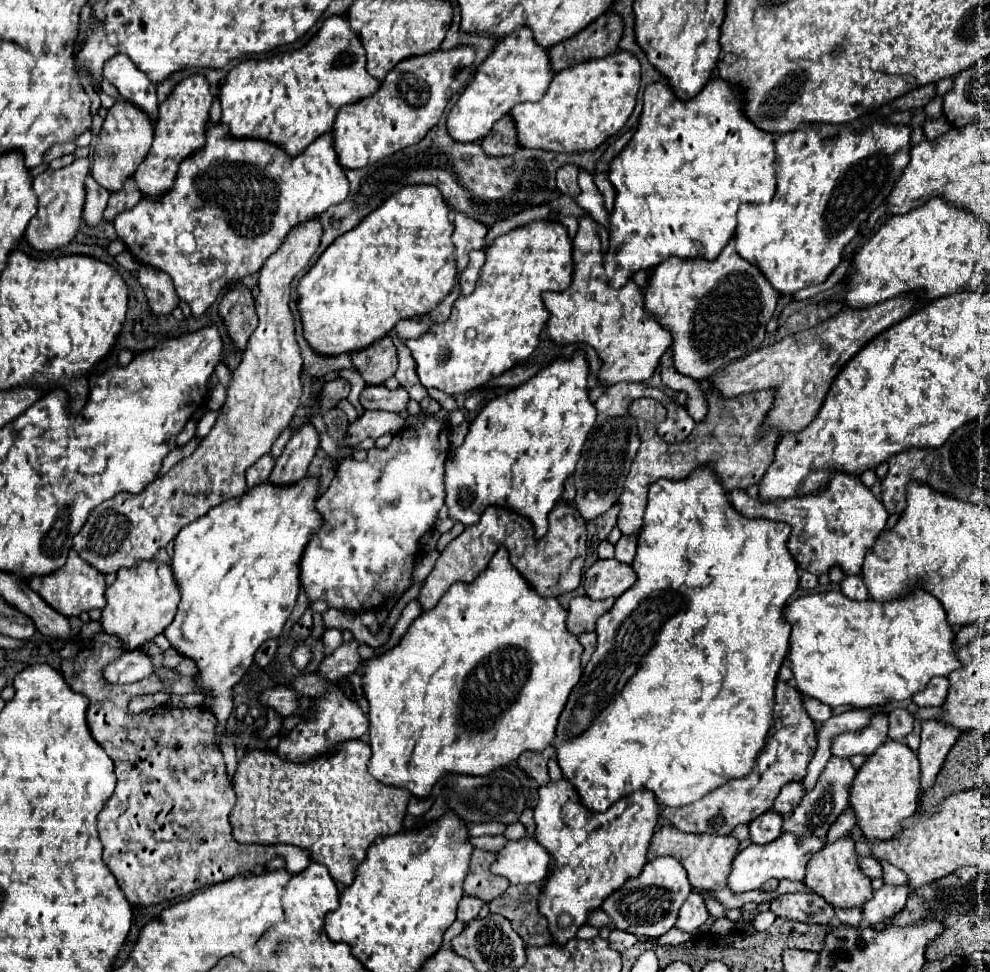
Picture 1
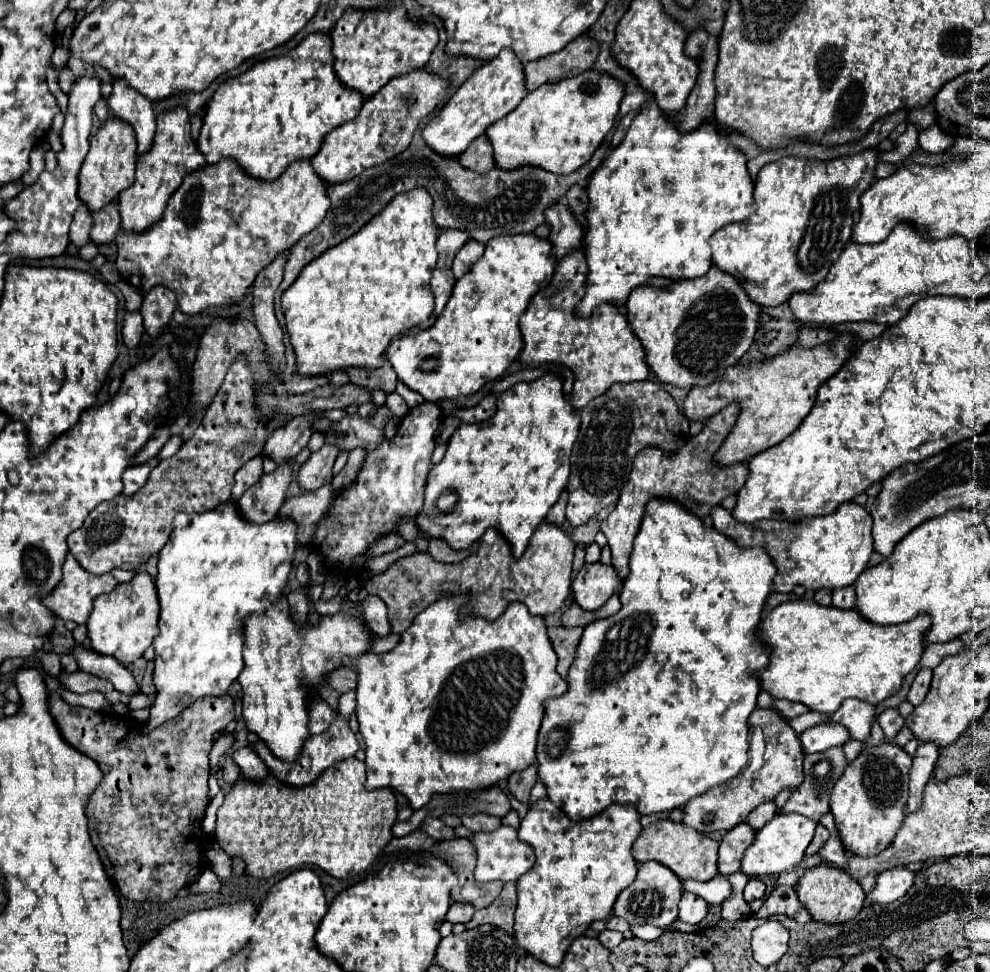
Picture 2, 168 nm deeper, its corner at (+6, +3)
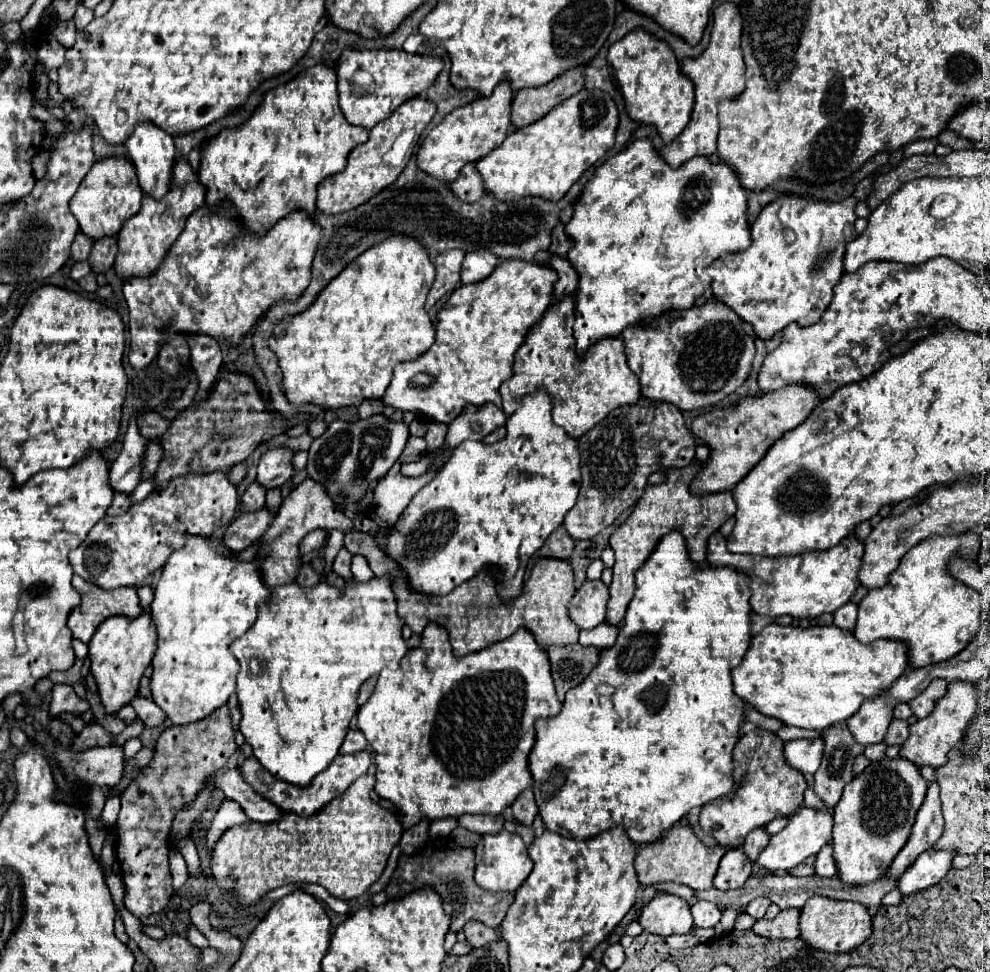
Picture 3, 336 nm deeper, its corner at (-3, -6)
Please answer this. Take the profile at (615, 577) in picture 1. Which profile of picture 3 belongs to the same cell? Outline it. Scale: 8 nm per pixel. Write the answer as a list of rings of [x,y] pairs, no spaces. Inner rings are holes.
[[[586,580],[568,602],[568,614],[572,622],[580,630],[596,628],[604,622],[608,598],[608,588],[602,584],[602,580]]]

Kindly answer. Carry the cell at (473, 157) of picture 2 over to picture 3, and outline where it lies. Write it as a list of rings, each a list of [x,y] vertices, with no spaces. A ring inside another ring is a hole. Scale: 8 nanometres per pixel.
[[[468,164],[468,166],[464,166],[464,170],[460,170],[460,176],[456,178],[456,182],[450,184],[450,190],[462,202],[478,202],[486,194],[484,182],[474,164]]]

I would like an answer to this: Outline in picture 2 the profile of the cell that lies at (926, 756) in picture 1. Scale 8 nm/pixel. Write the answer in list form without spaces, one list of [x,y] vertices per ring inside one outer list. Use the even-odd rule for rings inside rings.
[[[919,741],[917,753],[913,757],[913,767],[909,771],[909,799],[907,799],[907,811],[915,811],[921,805],[921,795],[927,785],[927,781],[933,775],[935,763],[939,757],[939,745],[933,741]]]

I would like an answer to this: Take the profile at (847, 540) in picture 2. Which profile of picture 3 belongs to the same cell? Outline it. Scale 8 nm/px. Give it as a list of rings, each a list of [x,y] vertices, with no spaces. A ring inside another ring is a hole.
[[[716,532],[708,538],[706,562],[710,566],[732,566],[734,570],[746,574],[752,588],[750,606],[752,612],[762,616],[792,616],[794,620],[818,618],[824,612],[834,614],[840,606],[844,606],[854,590],[858,588],[856,574],[860,570],[860,560],[864,554],[864,544],[854,536],[844,538],[838,546],[824,552],[808,552],[792,558],[760,558],[754,554],[732,554],[726,550],[726,538]],[[760,580],[760,582],[756,582]]]

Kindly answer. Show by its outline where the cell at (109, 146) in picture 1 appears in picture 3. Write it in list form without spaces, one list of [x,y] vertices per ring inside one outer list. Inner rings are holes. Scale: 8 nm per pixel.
[[[104,158],[98,160],[86,174],[84,182],[70,202],[70,210],[76,216],[82,234],[88,234],[92,240],[96,240],[104,236],[116,236],[120,232],[120,226],[124,226],[124,222],[136,214],[136,210],[140,210],[142,196],[144,194],[138,186],[134,166],[126,158]]]

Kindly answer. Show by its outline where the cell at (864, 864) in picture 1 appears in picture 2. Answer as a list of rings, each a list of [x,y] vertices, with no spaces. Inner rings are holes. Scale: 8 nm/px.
[[[831,835],[829,841],[821,847],[819,853],[821,853],[821,857],[823,857],[825,863],[837,865],[837,867],[847,865],[847,861],[849,861],[849,853],[847,853],[843,841],[839,839],[839,835]]]

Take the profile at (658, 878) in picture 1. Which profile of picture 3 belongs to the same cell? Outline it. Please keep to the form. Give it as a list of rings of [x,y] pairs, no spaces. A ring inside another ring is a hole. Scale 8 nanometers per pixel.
[[[672,894],[654,896],[654,900],[642,908],[638,922],[644,930],[660,936],[688,934],[692,930],[690,904]]]

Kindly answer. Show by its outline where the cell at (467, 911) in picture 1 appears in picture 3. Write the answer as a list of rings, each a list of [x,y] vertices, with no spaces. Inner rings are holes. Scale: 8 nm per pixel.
[[[468,922],[464,926],[464,934],[466,934],[466,942],[472,948],[482,948],[482,946],[486,946],[498,938],[496,930],[484,926],[482,922]]]

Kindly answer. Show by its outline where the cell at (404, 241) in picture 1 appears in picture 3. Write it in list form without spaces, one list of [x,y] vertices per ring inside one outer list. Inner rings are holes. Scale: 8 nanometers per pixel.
[[[392,236],[372,246],[348,264],[328,288],[320,292],[310,310],[284,318],[272,332],[268,348],[276,354],[282,370],[282,390],[290,404],[318,404],[326,410],[360,406],[362,400],[382,398],[398,362],[424,354],[434,344],[434,324],[424,310],[424,300],[434,282],[434,264],[424,246],[412,238]]]

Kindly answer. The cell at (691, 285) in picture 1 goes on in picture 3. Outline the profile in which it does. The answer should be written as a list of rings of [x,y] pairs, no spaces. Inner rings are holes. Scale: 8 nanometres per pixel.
[[[712,298],[702,308],[694,306],[690,310],[682,310],[670,322],[664,322],[664,318],[660,318],[654,322],[654,326],[626,328],[622,332],[624,352],[630,370],[640,380],[642,396],[648,402],[668,402],[682,412],[690,412],[696,408],[714,406],[728,394],[738,390],[742,382],[748,378],[754,358],[754,338],[744,332],[742,324],[744,322],[736,316],[736,312],[732,312],[728,306]]]

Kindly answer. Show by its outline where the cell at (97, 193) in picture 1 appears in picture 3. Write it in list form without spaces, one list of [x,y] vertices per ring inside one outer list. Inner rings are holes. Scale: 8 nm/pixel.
[[[78,232],[76,238],[74,238],[74,242],[72,242],[72,258],[74,258],[76,262],[86,260],[88,254],[90,254],[92,244],[94,244],[94,242],[92,242],[88,236],[84,236],[82,232]]]

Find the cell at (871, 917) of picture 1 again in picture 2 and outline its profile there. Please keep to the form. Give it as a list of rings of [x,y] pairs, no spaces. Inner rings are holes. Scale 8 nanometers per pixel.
[[[895,867],[895,869],[883,871],[877,877],[873,891],[867,893],[867,905],[873,905],[873,903],[887,905],[887,903],[901,899],[913,885],[913,879],[915,879],[915,873],[905,867]]]

